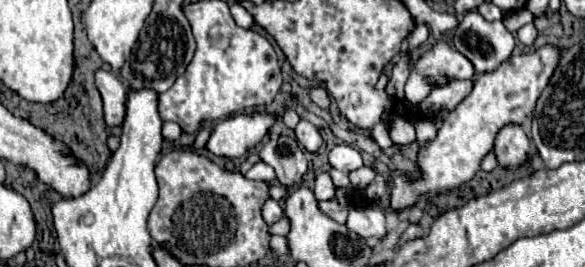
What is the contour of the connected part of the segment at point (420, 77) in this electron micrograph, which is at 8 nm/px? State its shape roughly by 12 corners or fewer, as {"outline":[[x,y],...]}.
{"outline":[[437,40],[411,70],[405,98],[419,104],[431,84],[473,78],[473,64]]}

